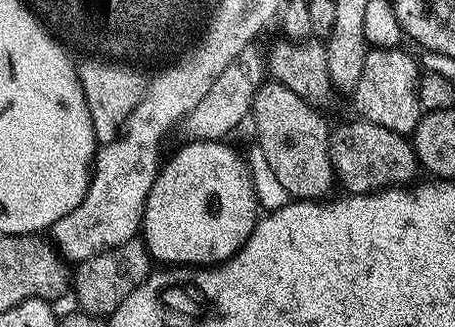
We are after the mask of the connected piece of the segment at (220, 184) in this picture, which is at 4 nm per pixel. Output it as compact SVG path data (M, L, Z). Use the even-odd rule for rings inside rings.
M222 140L187 141L159 169L142 213L141 241L158 264L217 266L252 236L260 217L251 167Z

